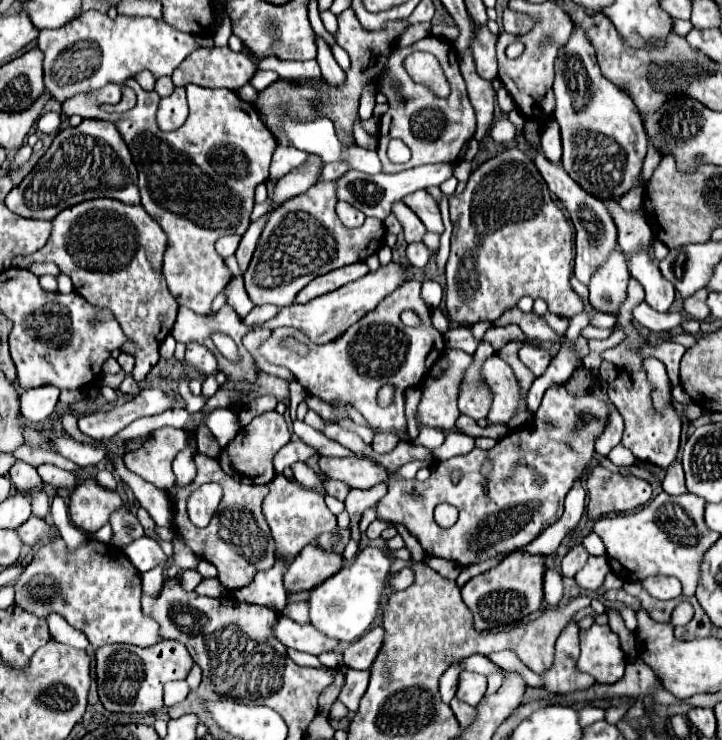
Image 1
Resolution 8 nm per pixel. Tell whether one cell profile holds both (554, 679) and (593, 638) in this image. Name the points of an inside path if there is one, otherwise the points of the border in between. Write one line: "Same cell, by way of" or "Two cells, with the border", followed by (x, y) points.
Two cells, with the border (580, 630), (580, 655), (578, 655), (577, 668), (580, 669), (582, 673), (593, 675), (593, 678), (595, 678), (596, 682)

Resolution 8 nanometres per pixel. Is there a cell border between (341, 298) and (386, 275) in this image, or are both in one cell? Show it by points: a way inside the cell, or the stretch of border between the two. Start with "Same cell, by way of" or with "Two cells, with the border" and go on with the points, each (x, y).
Same cell, by way of (364, 286)

